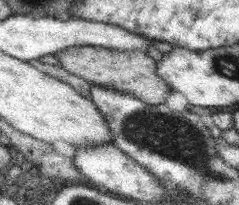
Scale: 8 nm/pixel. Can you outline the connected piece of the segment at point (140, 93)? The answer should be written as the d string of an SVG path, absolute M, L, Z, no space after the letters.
M96 46L71 48L68 51L62 51L56 57L60 58L64 68L90 83L134 94L136 97L142 98L142 101L150 102L152 105L166 104L169 95L174 91L170 82L166 81L159 73L160 63L154 57L150 57L146 50L122 52Z

